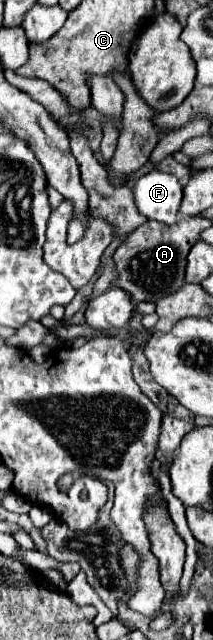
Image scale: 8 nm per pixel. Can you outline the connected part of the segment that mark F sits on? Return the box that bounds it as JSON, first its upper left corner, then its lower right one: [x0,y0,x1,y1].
[133,169,183,225]

